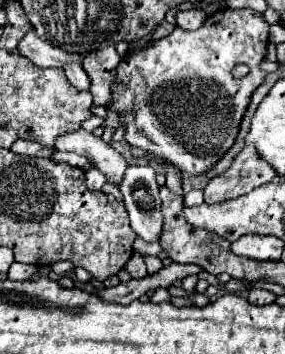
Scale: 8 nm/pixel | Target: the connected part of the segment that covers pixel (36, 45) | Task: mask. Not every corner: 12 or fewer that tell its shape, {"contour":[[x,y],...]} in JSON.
{"contour":[[33,31],[17,51],[37,67],[63,67],[81,55],[65,53]]}

